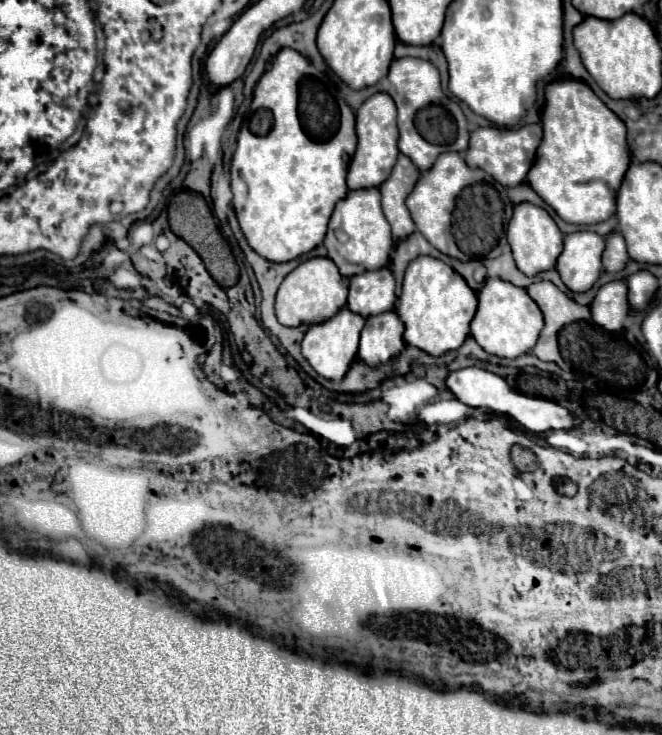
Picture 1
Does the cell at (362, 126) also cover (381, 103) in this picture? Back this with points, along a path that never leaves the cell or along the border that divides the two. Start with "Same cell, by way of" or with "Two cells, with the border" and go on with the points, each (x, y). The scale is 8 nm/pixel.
Same cell, by way of (372, 102)

